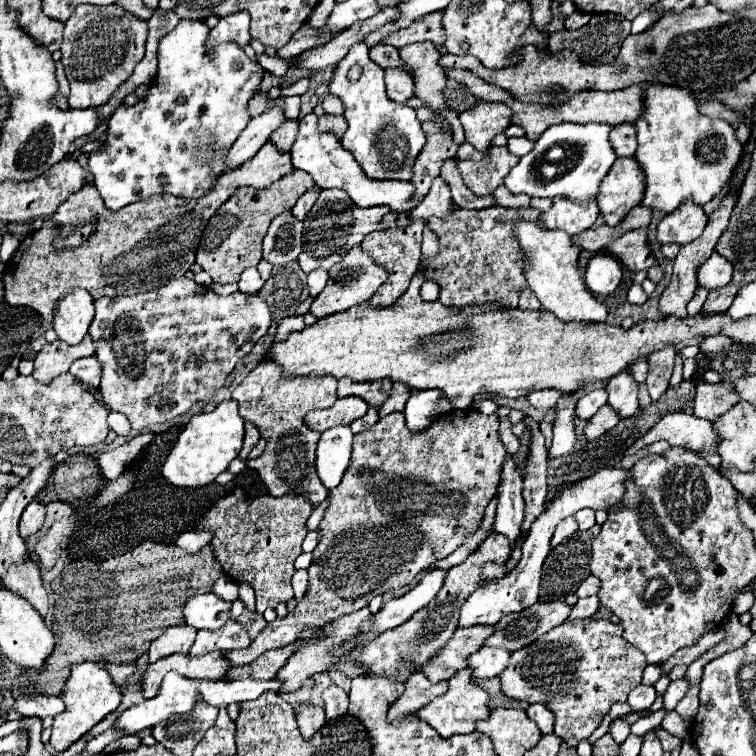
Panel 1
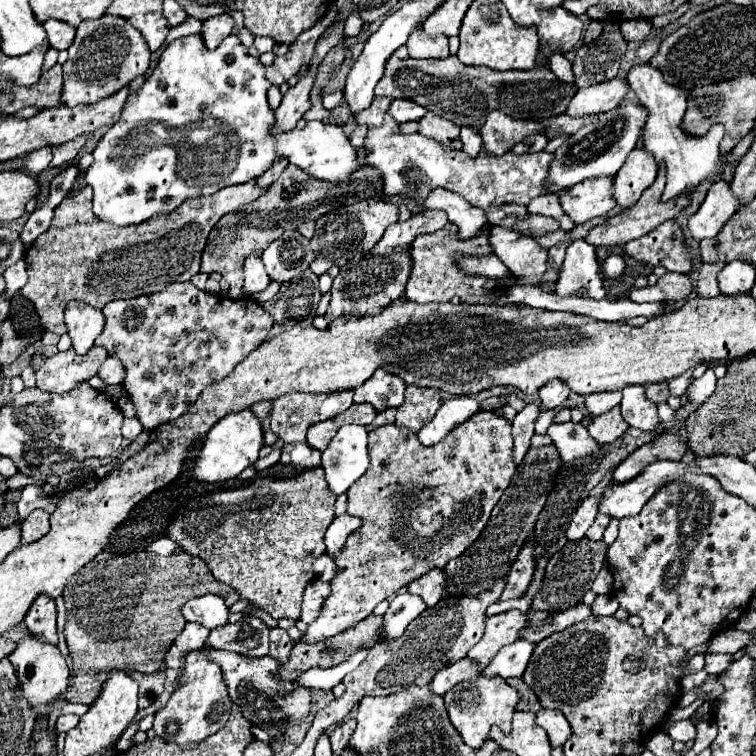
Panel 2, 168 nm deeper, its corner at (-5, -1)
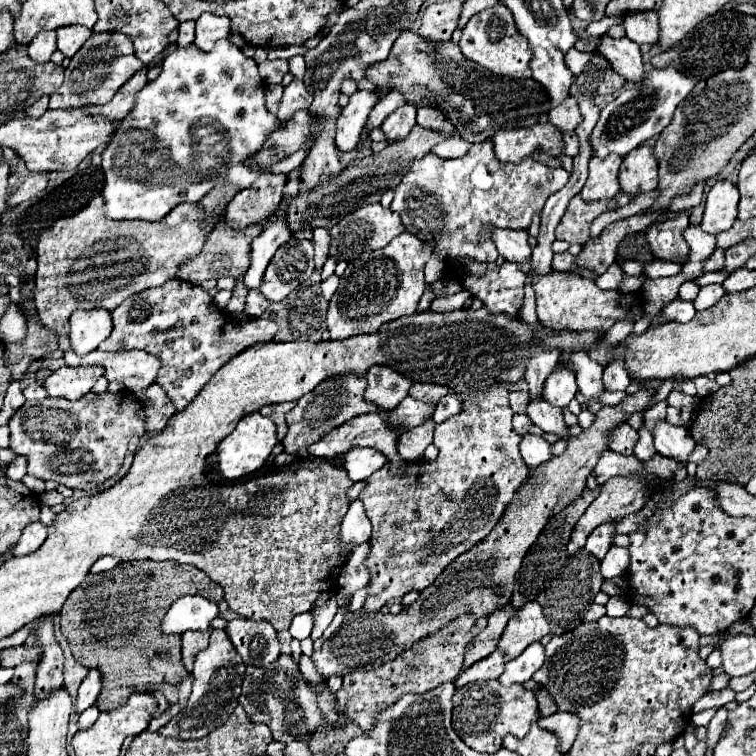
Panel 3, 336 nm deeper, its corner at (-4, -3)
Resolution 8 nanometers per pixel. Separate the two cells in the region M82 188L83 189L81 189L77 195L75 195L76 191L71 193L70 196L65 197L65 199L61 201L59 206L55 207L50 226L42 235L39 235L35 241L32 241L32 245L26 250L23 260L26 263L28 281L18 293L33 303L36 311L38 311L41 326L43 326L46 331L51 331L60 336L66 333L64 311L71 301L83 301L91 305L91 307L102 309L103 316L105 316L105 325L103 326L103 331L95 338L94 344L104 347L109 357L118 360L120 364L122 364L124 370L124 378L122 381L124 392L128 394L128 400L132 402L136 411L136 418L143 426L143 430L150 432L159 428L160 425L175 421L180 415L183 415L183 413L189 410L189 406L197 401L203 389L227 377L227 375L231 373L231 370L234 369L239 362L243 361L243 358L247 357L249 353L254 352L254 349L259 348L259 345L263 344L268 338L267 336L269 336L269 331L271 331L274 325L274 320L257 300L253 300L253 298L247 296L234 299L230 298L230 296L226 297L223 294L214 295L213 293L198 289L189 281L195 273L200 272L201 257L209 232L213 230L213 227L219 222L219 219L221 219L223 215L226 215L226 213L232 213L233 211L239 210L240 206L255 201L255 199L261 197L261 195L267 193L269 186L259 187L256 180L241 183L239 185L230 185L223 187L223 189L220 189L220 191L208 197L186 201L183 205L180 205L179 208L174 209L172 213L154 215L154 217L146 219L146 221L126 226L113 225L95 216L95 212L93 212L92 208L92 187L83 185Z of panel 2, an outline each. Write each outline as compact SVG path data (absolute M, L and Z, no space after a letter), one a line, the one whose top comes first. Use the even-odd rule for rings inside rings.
M256 180L230 185L208 197L186 201L172 213L154 215L146 221L126 226L113 225L95 216L92 208L92 187L83 185L82 188L77 195L76 191L71 193L55 207L50 226L32 241L32 245L26 250L23 260L26 263L28 281L18 291L21 296L33 303L38 311L41 326L46 331L60 336L66 333L65 308L73 300L83 301L91 307L102 309L111 301L158 293L172 283L190 280L195 273L200 272L201 257L209 232L219 219L226 213L232 213L239 210L240 206L255 201L267 193L269 186L259 187Z
M189 280L172 283L172 285L168 285L166 289L158 291L158 293L111 301L102 307L102 313L105 316L105 325L103 326L103 331L95 338L94 344L104 347L109 357L118 360L122 364L124 370L124 378L122 381L124 392L128 394L128 400L132 402L135 408L137 420L143 426L143 430L147 432L156 430L160 425L175 421L180 415L183 415L183 413L189 410L189 406L197 401L203 389L207 388L207 386L214 385L215 382L222 381L239 362L243 361L243 358L247 357L249 353L254 352L254 349L259 348L259 345L263 344L268 338L269 331L271 331L274 325L274 320L271 315L269 315L268 311L257 300L253 300L253 298L247 296L234 299L230 298L230 296L226 297L223 294L214 295L213 293L198 289Z

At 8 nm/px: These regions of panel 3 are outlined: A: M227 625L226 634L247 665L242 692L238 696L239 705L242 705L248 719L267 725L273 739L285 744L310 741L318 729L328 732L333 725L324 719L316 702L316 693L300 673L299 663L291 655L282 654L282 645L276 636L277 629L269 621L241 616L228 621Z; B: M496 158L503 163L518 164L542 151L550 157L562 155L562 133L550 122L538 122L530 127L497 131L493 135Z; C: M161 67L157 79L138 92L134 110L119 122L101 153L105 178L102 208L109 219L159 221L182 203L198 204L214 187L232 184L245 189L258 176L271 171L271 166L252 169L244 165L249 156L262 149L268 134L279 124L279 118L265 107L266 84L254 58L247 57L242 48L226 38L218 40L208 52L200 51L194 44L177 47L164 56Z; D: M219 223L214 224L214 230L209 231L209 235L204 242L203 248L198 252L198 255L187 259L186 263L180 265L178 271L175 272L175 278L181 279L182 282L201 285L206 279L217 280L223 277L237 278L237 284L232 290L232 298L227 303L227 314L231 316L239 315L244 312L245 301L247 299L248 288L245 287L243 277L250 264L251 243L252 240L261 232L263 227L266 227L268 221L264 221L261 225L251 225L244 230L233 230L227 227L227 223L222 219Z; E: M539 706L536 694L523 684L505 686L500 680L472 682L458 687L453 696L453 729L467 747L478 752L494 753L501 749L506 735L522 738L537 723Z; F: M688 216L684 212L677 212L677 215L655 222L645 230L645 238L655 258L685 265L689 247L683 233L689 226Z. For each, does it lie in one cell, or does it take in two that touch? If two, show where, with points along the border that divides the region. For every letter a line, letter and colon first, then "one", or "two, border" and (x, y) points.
A: two, border (281, 653), (266, 666), (247, 666)
B: one
C: one
D: one
E: one
F: one

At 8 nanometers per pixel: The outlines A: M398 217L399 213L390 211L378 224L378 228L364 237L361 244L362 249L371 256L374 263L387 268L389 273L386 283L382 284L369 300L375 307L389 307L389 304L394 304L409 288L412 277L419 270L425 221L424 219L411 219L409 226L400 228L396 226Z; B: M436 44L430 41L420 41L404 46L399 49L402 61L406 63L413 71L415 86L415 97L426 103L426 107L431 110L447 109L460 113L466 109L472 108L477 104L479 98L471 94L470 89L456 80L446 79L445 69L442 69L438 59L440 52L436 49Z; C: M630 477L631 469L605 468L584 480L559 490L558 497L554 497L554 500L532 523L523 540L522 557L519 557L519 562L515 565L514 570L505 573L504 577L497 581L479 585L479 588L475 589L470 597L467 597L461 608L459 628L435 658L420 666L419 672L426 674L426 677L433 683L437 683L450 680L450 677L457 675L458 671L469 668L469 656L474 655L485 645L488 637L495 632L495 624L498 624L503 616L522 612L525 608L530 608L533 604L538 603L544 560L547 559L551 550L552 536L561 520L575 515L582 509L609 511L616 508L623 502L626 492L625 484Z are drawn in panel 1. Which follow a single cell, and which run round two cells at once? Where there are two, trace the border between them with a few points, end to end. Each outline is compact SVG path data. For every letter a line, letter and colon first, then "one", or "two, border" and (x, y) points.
A: one
B: two, border (447, 79), (441, 89), (441, 95), (447, 108)
C: two, border (494, 625), (477, 624), (459, 627)

